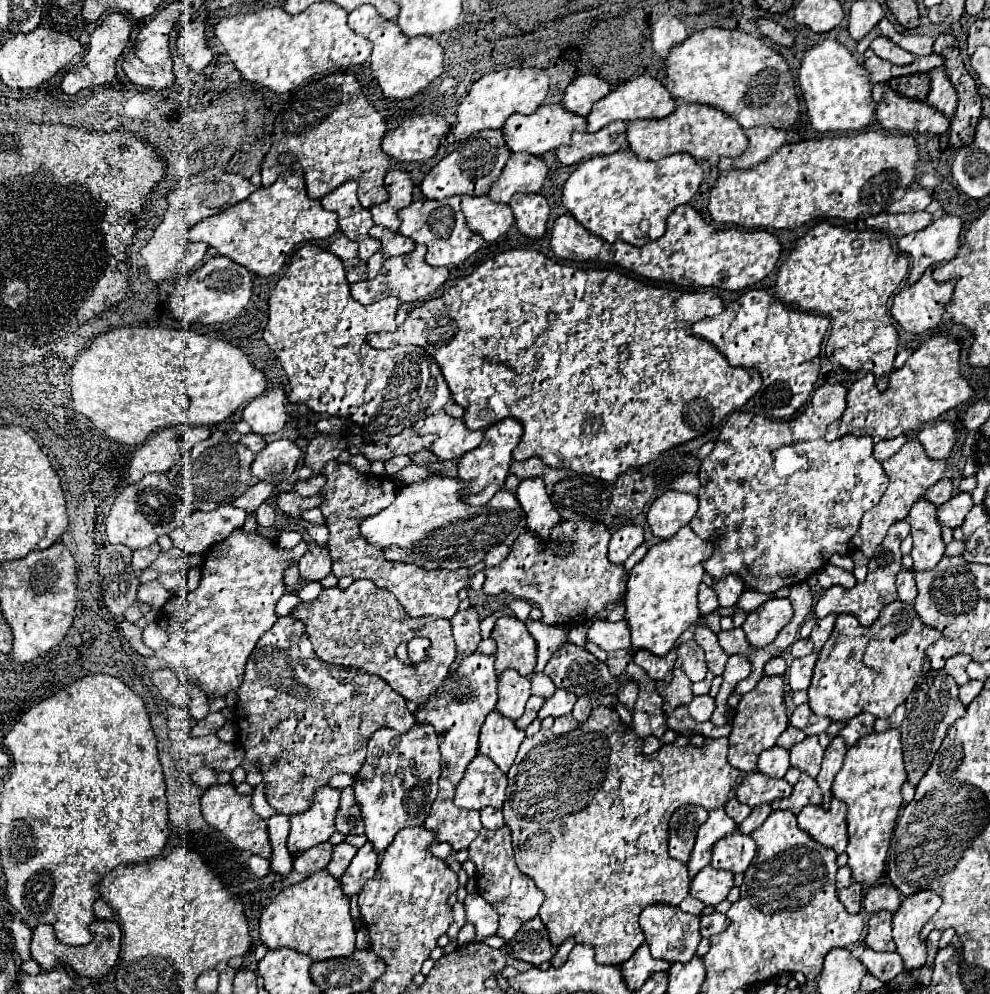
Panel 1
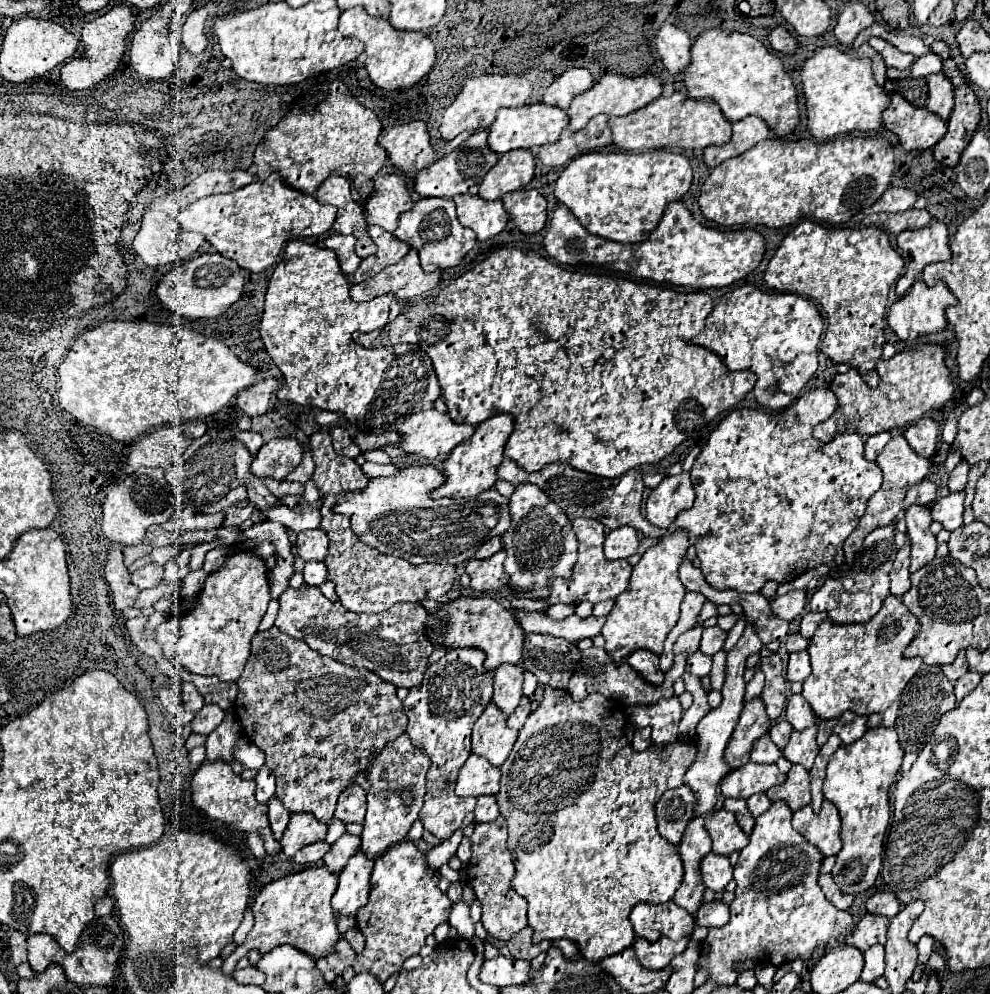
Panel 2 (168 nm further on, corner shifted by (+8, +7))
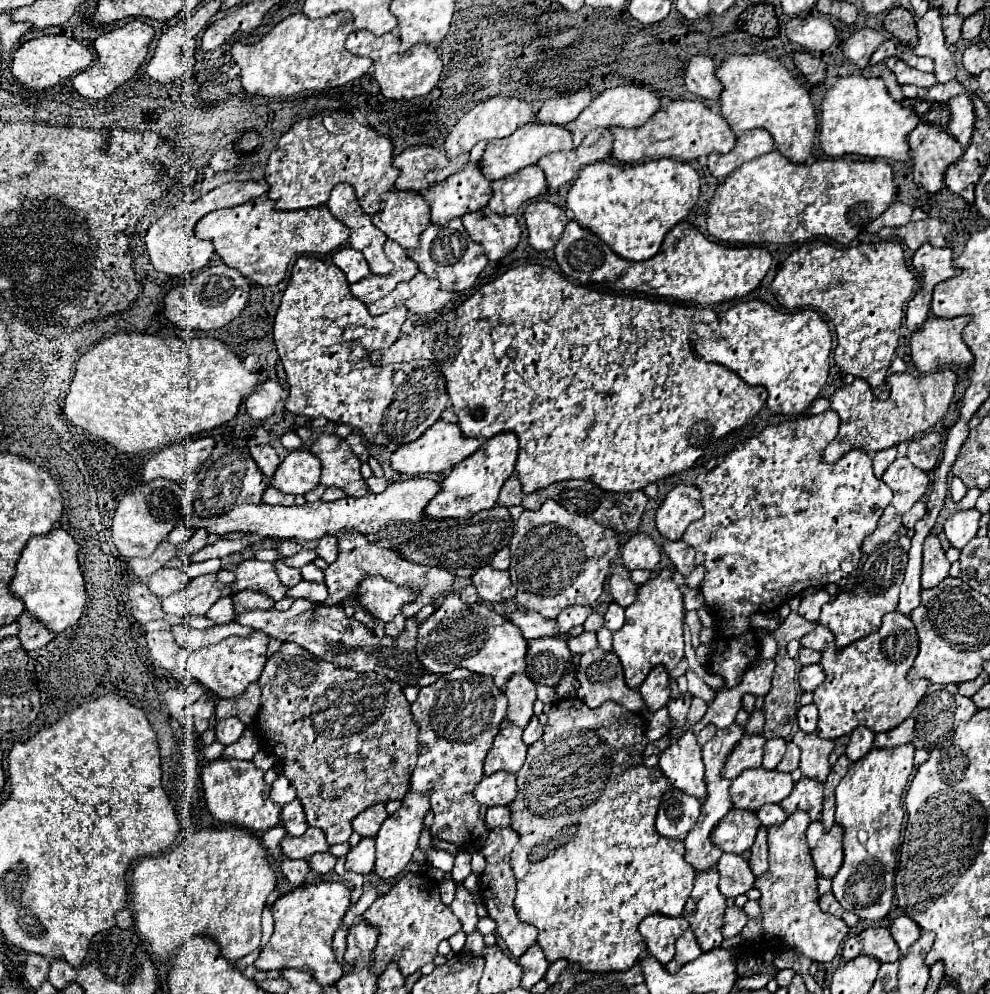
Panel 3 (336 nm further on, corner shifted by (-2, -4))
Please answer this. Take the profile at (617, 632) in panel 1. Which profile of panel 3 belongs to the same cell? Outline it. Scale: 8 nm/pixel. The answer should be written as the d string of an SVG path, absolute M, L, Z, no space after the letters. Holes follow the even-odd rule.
M516 609L516 611L508 613L506 619L510 623L514 623L522 631L522 637L528 639L528 641L530 639L538 639L538 637L552 637L552 635L556 635L556 621L544 619L536 611Z

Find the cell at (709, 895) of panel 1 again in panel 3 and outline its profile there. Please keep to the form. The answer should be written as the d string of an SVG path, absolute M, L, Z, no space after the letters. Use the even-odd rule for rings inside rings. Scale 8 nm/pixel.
M724 853L718 861L720 873L720 893L724 897L738 897L748 893L754 887L754 873L748 867L748 861L736 853Z

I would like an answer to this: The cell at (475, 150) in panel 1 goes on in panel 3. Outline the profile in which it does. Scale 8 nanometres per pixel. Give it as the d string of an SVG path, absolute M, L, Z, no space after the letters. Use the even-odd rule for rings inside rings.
M468 163L468 167L456 175L450 175L448 179L436 183L424 195L432 209L432 223L440 227L444 227L454 217L464 217L466 213L486 207L490 197L490 181L474 163Z

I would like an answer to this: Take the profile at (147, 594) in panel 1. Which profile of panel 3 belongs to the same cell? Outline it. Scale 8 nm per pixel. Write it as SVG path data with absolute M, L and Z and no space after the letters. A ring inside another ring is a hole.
M162 567L148 579L148 589L156 597L168 597L168 595L184 589L186 585L188 585L188 575L184 569L178 569L178 567L174 567L174 569Z

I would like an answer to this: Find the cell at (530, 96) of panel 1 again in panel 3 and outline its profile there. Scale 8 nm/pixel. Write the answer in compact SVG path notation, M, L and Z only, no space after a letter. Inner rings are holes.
M492 97L486 99L482 103L478 103L476 107L472 107L448 133L446 143L444 143L444 151L446 157L458 157L466 151L470 151L478 141L482 139L504 139L508 135L512 135L518 127L522 127L524 123L532 121L534 113L532 113L532 105L520 99L512 99L512 97Z

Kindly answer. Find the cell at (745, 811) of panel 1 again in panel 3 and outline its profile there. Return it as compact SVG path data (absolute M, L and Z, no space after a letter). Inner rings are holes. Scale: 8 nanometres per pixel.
M760 827L756 843L752 845L752 855L750 855L750 867L754 875L762 875L768 869L768 843L766 843L766 829Z

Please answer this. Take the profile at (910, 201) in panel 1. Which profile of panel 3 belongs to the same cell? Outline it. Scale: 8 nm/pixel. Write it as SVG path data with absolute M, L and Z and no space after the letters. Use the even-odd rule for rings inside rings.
M892 203L882 213L882 217L876 223L878 223L878 229L882 229L882 227L900 227L900 225L904 225L904 223L910 221L910 215L912 215L912 207L910 205Z

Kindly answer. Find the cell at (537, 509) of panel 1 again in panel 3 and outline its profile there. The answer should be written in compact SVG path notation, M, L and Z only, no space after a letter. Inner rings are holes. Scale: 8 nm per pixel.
M546 501L540 511L524 511L520 515L510 551L510 579L518 589L516 603L538 611L546 619L556 619L570 605L594 605L598 601L620 553L620 537L590 517L568 513L556 501Z

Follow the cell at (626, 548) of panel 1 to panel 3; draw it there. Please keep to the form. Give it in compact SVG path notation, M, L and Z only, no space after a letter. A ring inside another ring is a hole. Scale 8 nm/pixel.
M636 533L624 547L622 547L622 561L624 565L632 569L656 569L660 563L662 549L660 545L646 533Z

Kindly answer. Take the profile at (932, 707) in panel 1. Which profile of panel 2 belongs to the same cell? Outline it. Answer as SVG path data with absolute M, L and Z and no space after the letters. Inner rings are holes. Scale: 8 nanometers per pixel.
M922 666L906 684L902 690L902 716L896 718L894 730L898 732L900 746L904 752L920 752L926 742L932 738L932 732L936 730L940 716L956 706L956 696L954 696L954 686L946 680L944 672L940 666Z

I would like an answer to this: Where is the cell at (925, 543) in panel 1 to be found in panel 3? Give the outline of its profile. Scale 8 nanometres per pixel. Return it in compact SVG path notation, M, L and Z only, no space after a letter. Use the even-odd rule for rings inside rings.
M930 533L924 541L924 563L922 563L922 589L936 587L942 579L948 577L950 561L934 533Z

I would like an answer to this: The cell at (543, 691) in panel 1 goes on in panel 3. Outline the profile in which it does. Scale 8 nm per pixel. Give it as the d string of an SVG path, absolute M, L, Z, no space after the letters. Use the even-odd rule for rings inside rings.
M568 697L562 701L566 701L568 707L562 709L562 705L554 705L548 713L548 723L546 723L544 735L534 745L530 745L526 763L516 773L518 775L518 795L508 805L508 809L512 813L512 829L516 829L520 835L520 841L512 851L512 869L514 869L514 875L518 881L518 893L516 893L514 907L516 907L520 921L530 923L538 929L538 945L542 947L548 963L554 963L558 959L566 959L568 963L578 963L582 971L592 971L592 973L626 971L646 951L646 943L644 943L642 935L638 933L640 921L652 913L678 917L690 897L692 887L694 887L696 871L690 863L684 861L684 841L670 841L670 839L662 837L654 827L660 799L662 799L664 791L670 787L670 783L664 777L660 767L646 767L644 765L644 747L648 745L648 739L646 739L646 725L644 725L644 721L640 721L640 715L630 713L626 707L618 707L616 703L610 703L610 701L602 703L598 709L590 709L578 697Z

